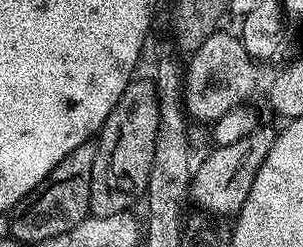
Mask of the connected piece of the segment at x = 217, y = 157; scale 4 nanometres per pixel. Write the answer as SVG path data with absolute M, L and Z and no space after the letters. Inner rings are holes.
M257 125L251 132L249 132L246 136L242 136L242 140L236 141L234 144L226 144L225 146L216 146L213 149L213 154L209 156L208 159L205 160L204 163L199 163L198 169L193 173L192 176L192 188L190 191L191 197L193 199L196 198L201 202L202 205L211 215L214 216L223 216L222 214L229 214L229 216L235 216L239 214L240 209L242 208L242 204L246 204L246 196L250 196L250 187L254 185L254 176L258 176L258 168L262 168L262 160L266 160L266 152L270 152L270 148L274 148L274 140L276 139L276 135L278 133L277 127L272 126L260 126Z

